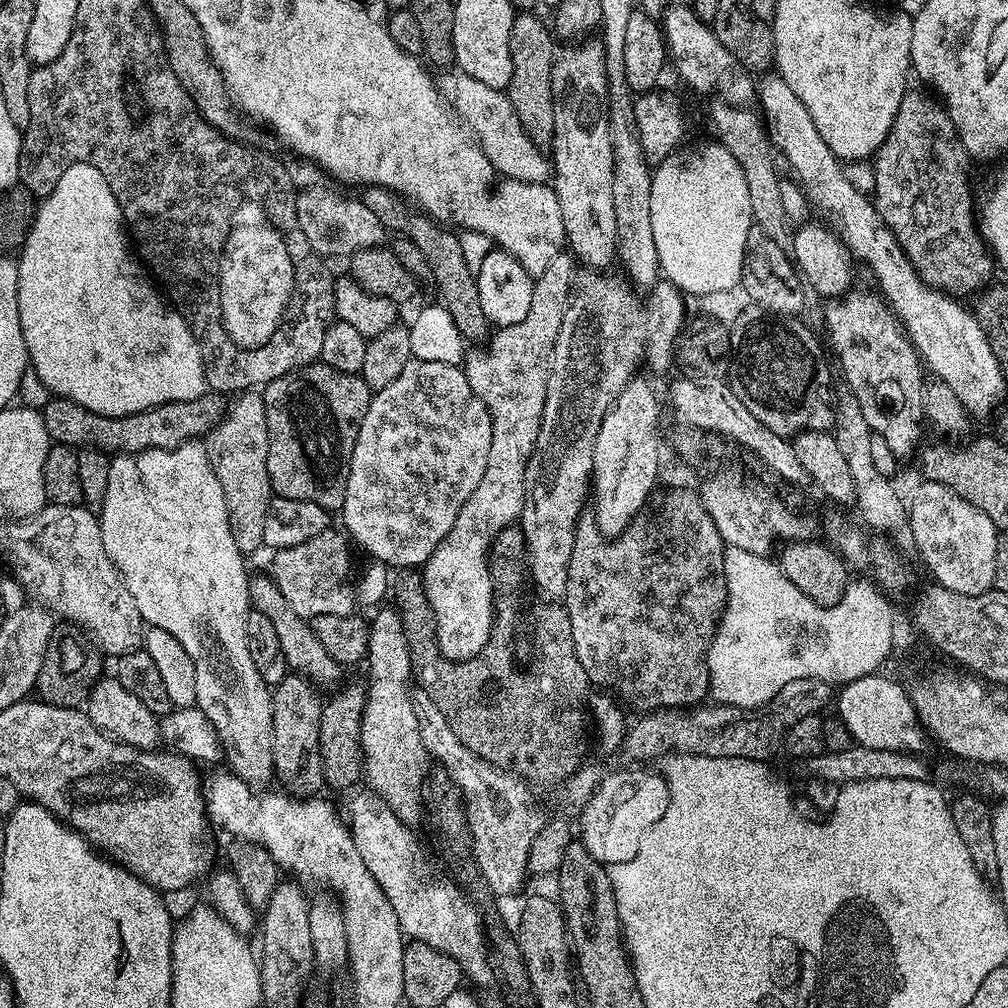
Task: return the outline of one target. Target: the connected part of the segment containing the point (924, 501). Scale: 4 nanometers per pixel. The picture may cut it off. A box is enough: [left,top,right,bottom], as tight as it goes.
[910,482,1000,596]

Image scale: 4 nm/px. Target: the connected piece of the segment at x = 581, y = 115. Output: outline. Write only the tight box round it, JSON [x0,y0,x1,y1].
[550,39,618,270]

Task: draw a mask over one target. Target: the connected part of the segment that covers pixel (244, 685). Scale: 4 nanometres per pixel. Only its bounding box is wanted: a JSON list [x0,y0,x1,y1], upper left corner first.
[98,442,276,786]

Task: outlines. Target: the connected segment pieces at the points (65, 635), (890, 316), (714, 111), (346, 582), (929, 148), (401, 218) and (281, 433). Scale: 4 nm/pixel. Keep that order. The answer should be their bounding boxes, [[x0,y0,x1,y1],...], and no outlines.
[[35,623,102,708],[824,290,926,462],[708,98,794,250],[270,526,358,622],[870,90,994,298],[362,186,490,342],[262,362,374,510]]

